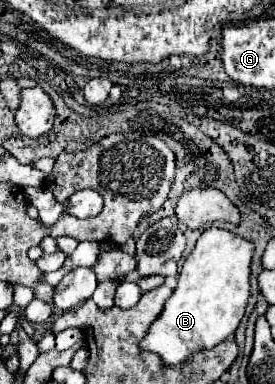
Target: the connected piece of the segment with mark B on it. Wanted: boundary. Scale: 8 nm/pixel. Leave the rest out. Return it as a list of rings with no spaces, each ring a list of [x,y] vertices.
[[[207,227],[179,271],[179,285],[175,293],[139,343],[141,349],[161,355],[165,365],[177,365],[199,349],[211,349],[233,335],[251,295],[249,271],[253,251],[255,245],[249,239],[227,229]]]

